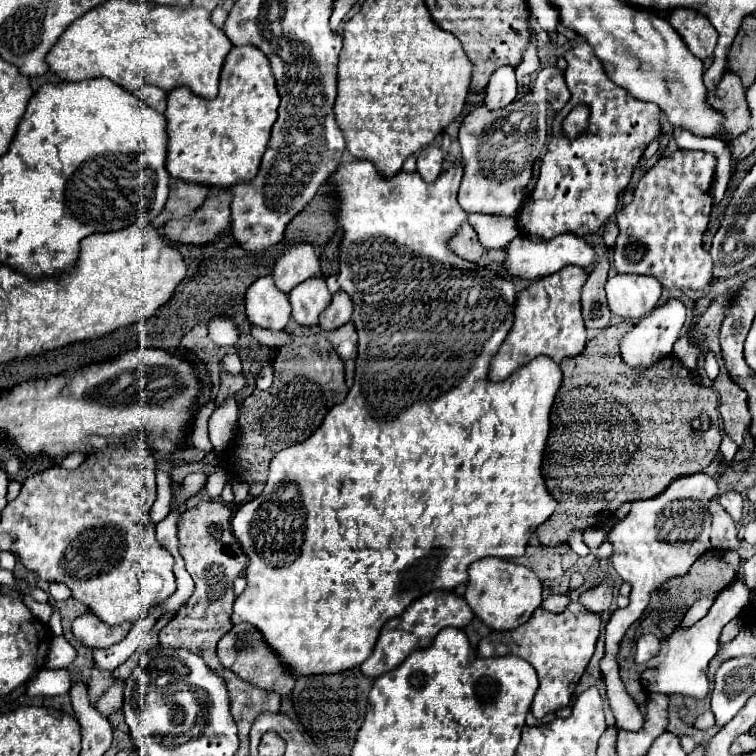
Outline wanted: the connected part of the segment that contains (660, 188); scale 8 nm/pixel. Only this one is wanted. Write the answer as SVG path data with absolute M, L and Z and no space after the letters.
M678 149L670 157L662 157L652 169L648 169L634 189L634 199L628 207L618 211L620 235L614 245L614 269L618 273L650 275L660 281L664 289L704 289L712 277L710 253L702 247L702 235L708 225L708 215L712 209L710 183L714 177L716 159L706 151L686 151Z

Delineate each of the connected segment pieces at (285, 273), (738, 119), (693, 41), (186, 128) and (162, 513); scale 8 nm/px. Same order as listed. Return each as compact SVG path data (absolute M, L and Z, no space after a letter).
M312 243L292 245L274 265L276 287L288 293L294 285L314 277L320 271L320 257Z
M726 71L718 91L708 93L708 103L724 113L724 125L722 125L722 137L728 141L732 137L738 137L738 133L744 133L750 125L750 107L746 101L746 89L742 85L742 79Z
M678 7L672 17L670 25L678 31L678 35L684 39L688 49L698 57L698 59L708 59L712 57L712 51L718 41L716 29L710 25L702 13L686 7Z
M252 45L246 47L232 47L226 55L222 73L220 73L220 93L216 99L208 101L186 87L176 87L168 93L168 157L166 157L166 169L170 177L182 179L188 183L200 183L208 187L220 187L228 189L240 181L250 181L256 177L260 159L266 151L270 129L276 121L276 109L280 105L280 97L276 91L276 81L270 69L270 63L266 55Z
M162 471L156 473L156 485L158 485L158 495L156 495L156 501L150 511L152 523L160 523L170 513L170 499L172 499L170 479L166 473L162 473Z

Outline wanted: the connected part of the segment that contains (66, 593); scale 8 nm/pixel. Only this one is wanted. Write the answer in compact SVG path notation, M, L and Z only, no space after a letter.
M52 582L50 583L50 597L54 597L56 601L66 601L66 599L72 597L72 593L70 593L70 589L66 585Z

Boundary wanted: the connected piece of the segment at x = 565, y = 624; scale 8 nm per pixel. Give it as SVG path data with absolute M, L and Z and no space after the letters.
M572 601L562 613L550 613L538 607L534 615L520 627L504 633L490 633L478 645L478 653L482 657L518 655L528 663L532 663L540 679L540 691L536 691L536 697L532 701L532 713L536 719L542 719L546 713L566 707L570 703L574 687L580 681L594 653L598 635L600 635L600 617L596 613L586 611L582 605L578 605L578 601Z

